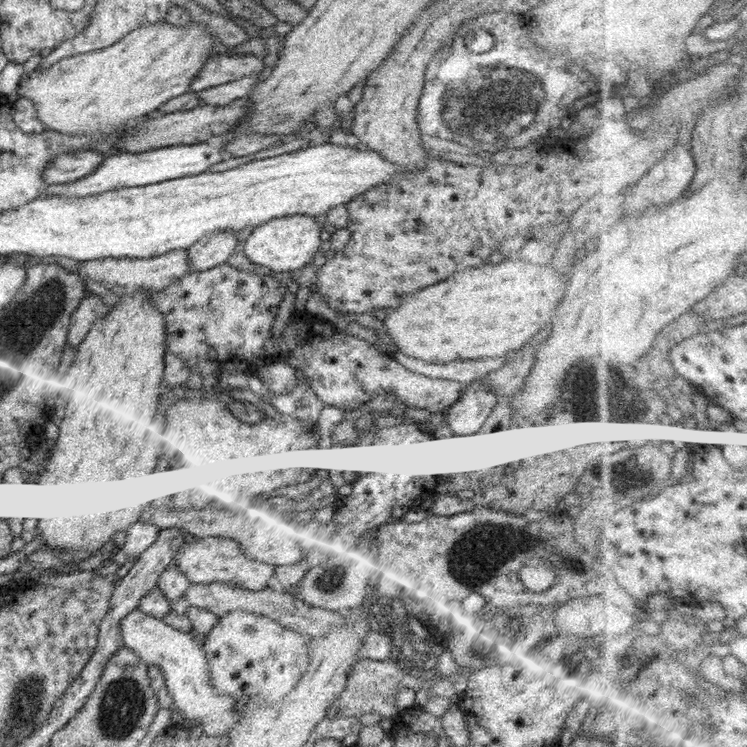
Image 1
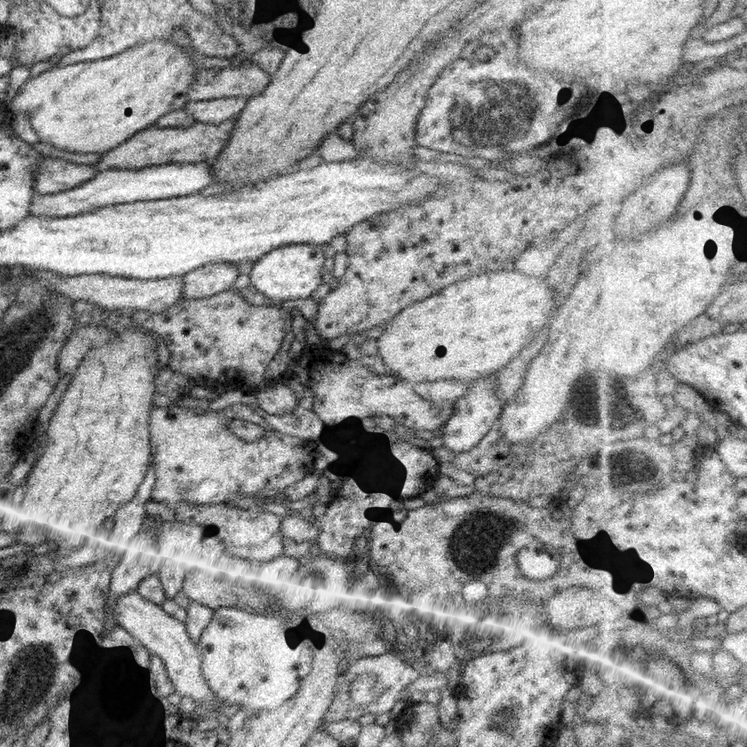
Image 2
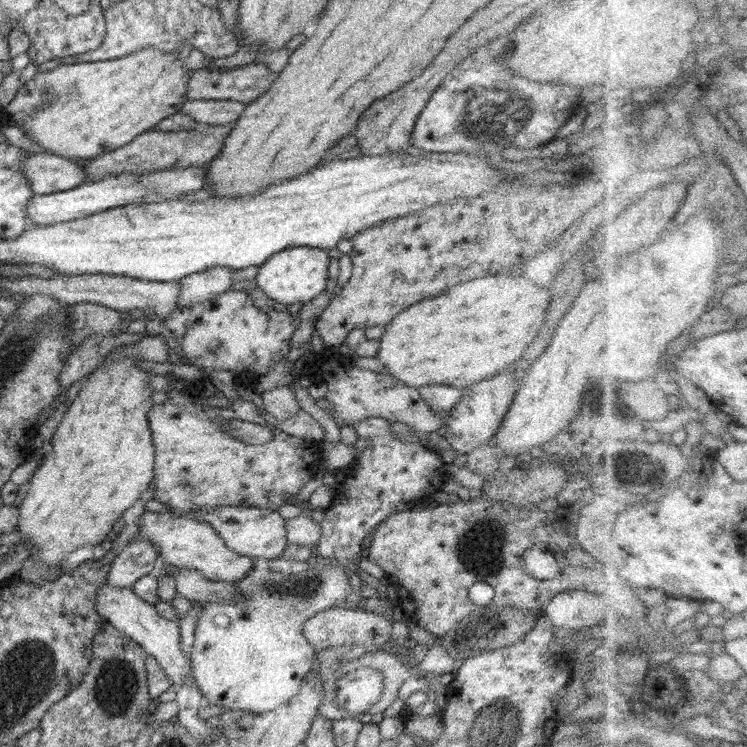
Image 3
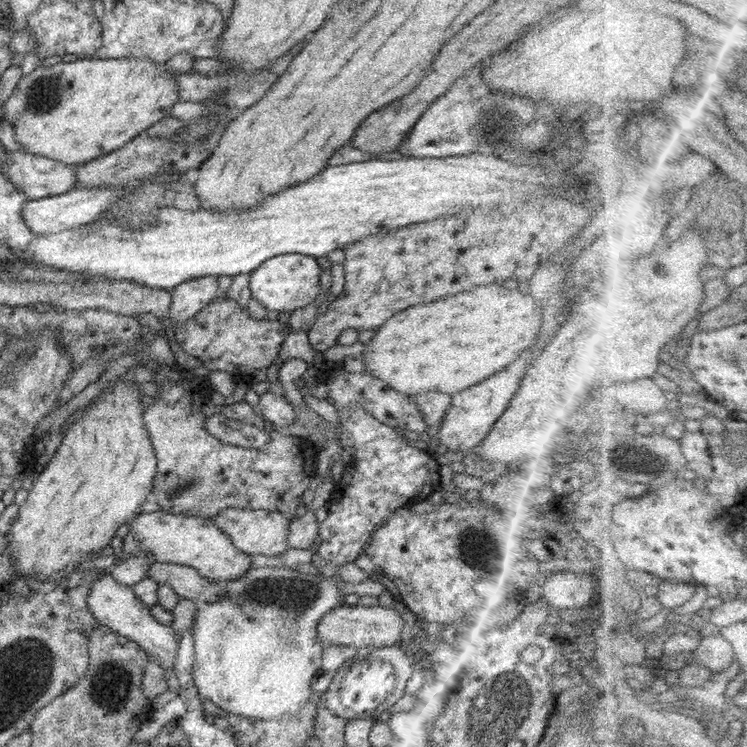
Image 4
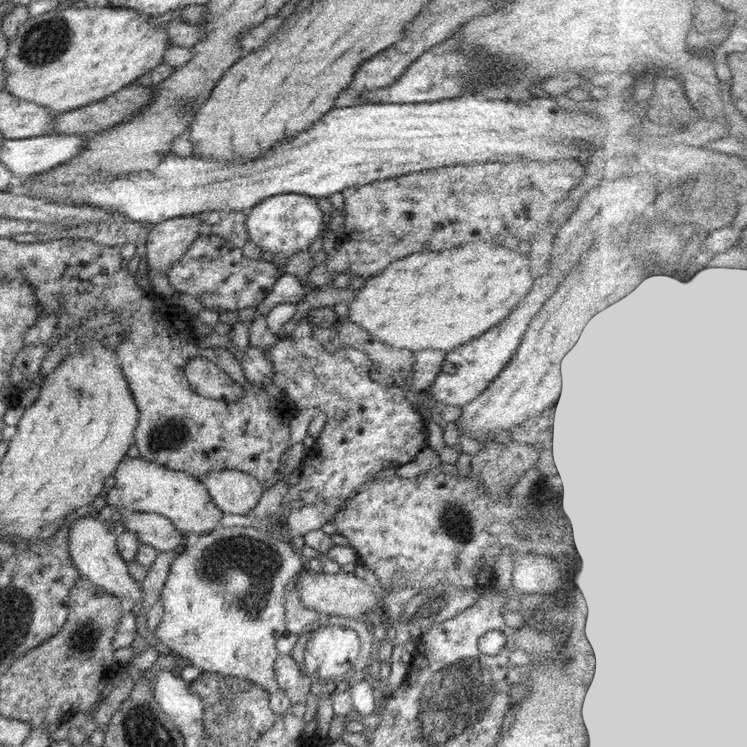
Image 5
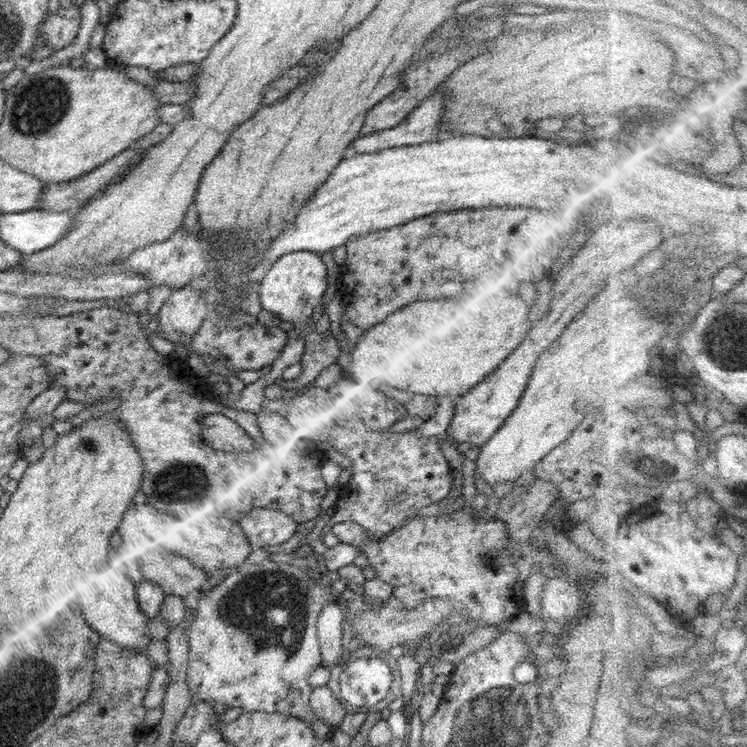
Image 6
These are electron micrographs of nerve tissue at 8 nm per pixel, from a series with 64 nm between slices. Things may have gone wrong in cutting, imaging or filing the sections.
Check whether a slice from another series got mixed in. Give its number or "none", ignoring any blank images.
none

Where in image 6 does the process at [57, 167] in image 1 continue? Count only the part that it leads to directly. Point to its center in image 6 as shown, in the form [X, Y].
[11, 191]

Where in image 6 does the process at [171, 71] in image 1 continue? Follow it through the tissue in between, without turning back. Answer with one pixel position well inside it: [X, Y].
[57, 124]

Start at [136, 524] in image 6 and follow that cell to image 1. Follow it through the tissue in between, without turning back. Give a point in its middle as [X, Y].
[209, 560]

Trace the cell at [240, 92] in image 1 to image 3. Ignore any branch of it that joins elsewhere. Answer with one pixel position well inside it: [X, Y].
[203, 112]

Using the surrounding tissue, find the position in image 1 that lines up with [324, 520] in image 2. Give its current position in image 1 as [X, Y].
[328, 522]

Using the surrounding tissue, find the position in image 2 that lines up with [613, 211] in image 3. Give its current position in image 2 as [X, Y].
[609, 210]

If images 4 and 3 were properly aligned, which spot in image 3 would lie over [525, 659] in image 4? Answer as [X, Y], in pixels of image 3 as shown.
[521, 681]

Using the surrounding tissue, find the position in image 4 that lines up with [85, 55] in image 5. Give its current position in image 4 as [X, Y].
[85, 107]

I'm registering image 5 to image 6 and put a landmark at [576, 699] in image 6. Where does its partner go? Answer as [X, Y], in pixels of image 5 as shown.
[538, 668]

